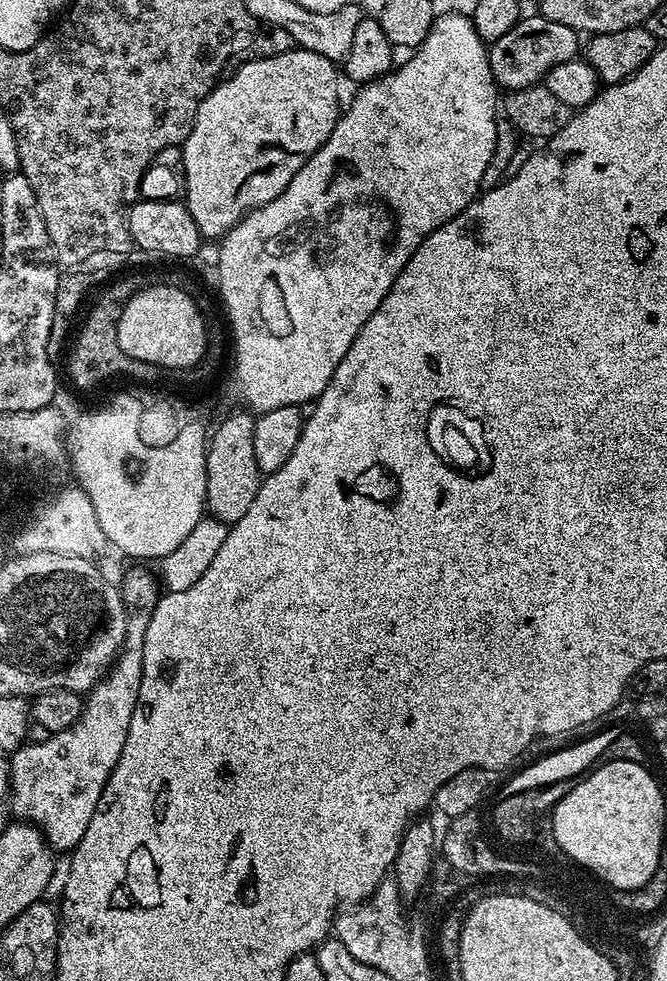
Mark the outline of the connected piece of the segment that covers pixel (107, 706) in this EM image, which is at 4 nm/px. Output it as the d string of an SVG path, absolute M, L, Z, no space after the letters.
M132 566L125 574L124 581L119 581L118 584L128 615L124 646L116 655L104 679L99 680L92 687L92 691L87 693L78 722L66 730L51 733L44 738L48 740L40 740L37 744L25 742L10 756L8 778L11 815L17 821L37 825L49 847L60 854L71 853L72 849L78 846L78 842L82 842L82 834L86 834L86 826L90 826L90 818L94 818L96 813L98 798L102 798L102 790L118 762L118 754L122 754L122 746L126 746L126 730L130 730L130 718L138 702L138 690L142 686L142 650L146 642L146 626L150 626L150 614L154 614L162 588L155 571L139 572L136 568L139 567Z

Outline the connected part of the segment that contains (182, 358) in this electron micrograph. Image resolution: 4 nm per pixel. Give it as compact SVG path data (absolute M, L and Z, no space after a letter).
M152 282L122 304L118 318L118 346L122 346L122 350L126 350L130 358L138 358L138 362L154 364L161 370L191 369L200 364L206 356L209 329L204 328L204 322L206 322L206 316L200 312L196 301L176 288L175 283L153 284Z

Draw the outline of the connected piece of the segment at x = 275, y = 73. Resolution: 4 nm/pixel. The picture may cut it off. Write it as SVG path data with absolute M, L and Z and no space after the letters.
M293 46L286 54L251 60L235 70L229 80L221 79L198 106L190 134L182 145L182 200L188 205L196 231L204 238L223 237L246 213L278 198L290 186L290 178L330 138L342 111L341 73L334 61L314 54L314 50Z

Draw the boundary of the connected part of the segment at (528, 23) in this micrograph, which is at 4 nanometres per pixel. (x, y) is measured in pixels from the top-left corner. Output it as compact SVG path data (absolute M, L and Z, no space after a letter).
M539 14L525 15L516 23L514 30L502 34L502 38L490 45L488 65L501 89L517 92L529 88L532 84L541 83L544 75L554 70L554 66L577 59L581 48L581 33L570 26L562 26L562 22L550 22L550 18Z

